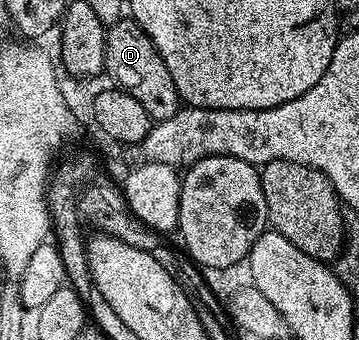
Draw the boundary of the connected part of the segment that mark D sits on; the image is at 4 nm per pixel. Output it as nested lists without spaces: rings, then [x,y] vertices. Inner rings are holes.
[[[131,18],[108,25],[105,33],[105,72],[116,87],[131,94],[135,102],[143,105],[150,121],[175,118],[183,106],[181,95],[175,90],[175,82],[171,82],[171,70],[167,70],[167,62],[163,62],[155,42],[151,42],[148,34]]]

